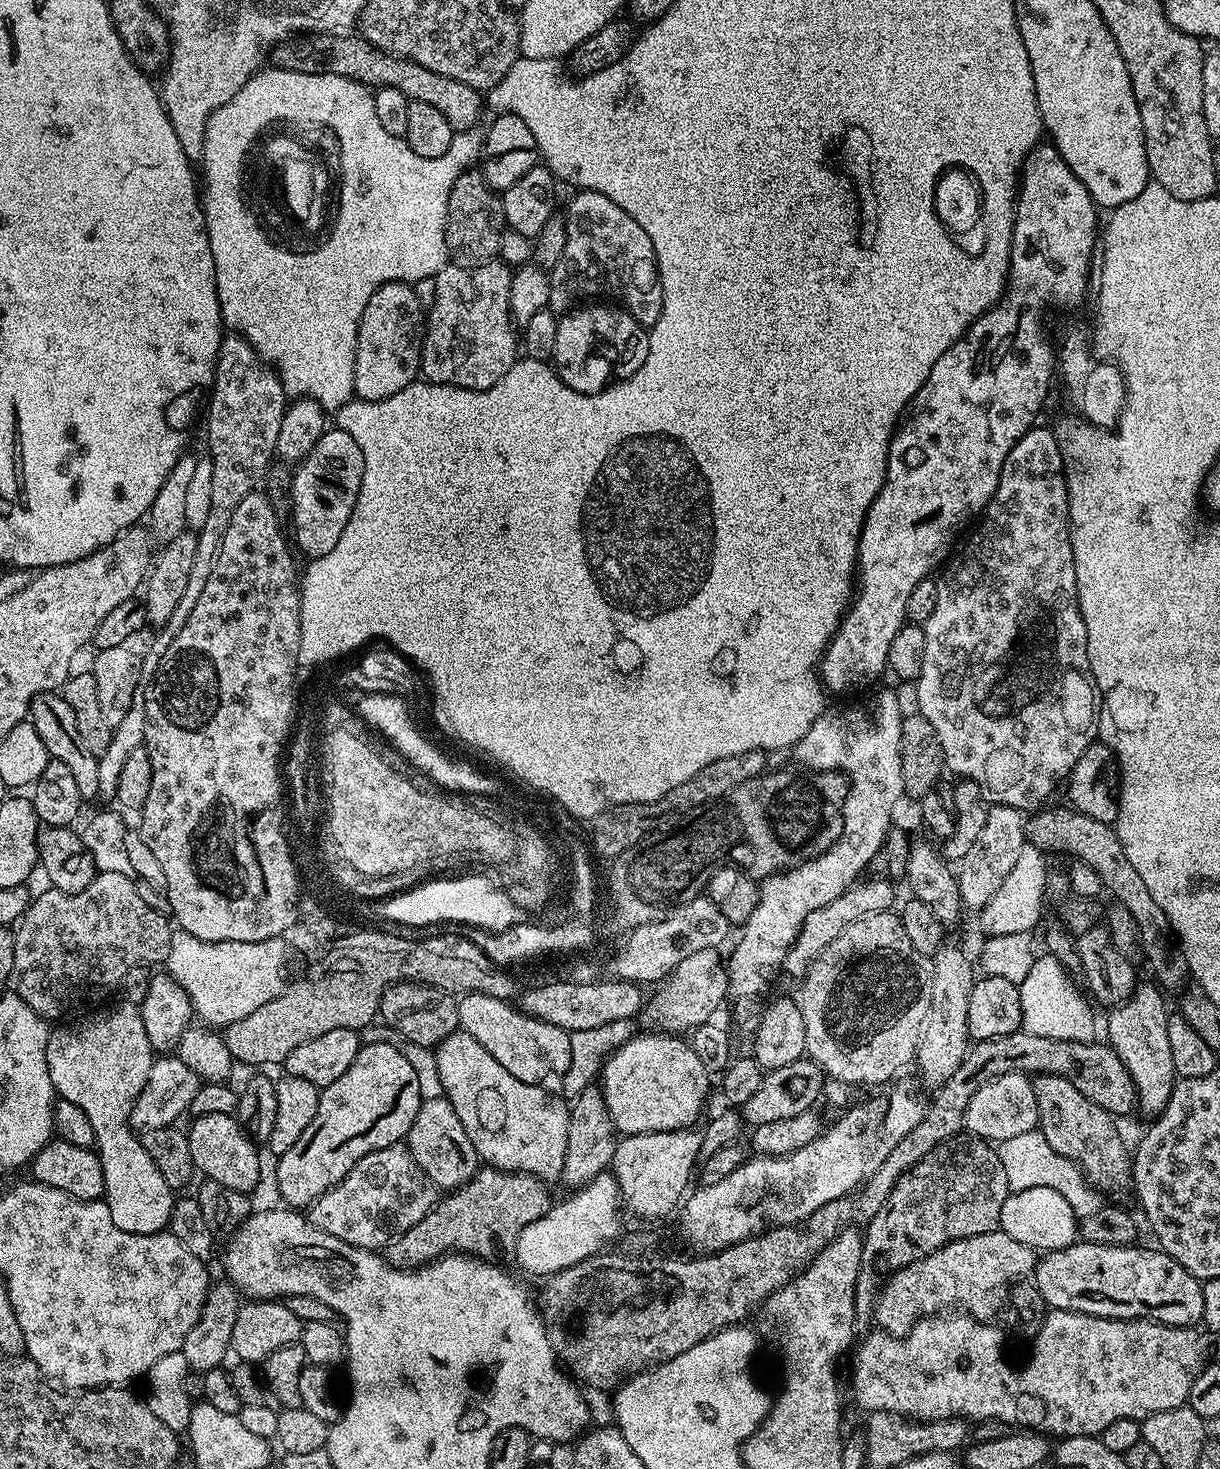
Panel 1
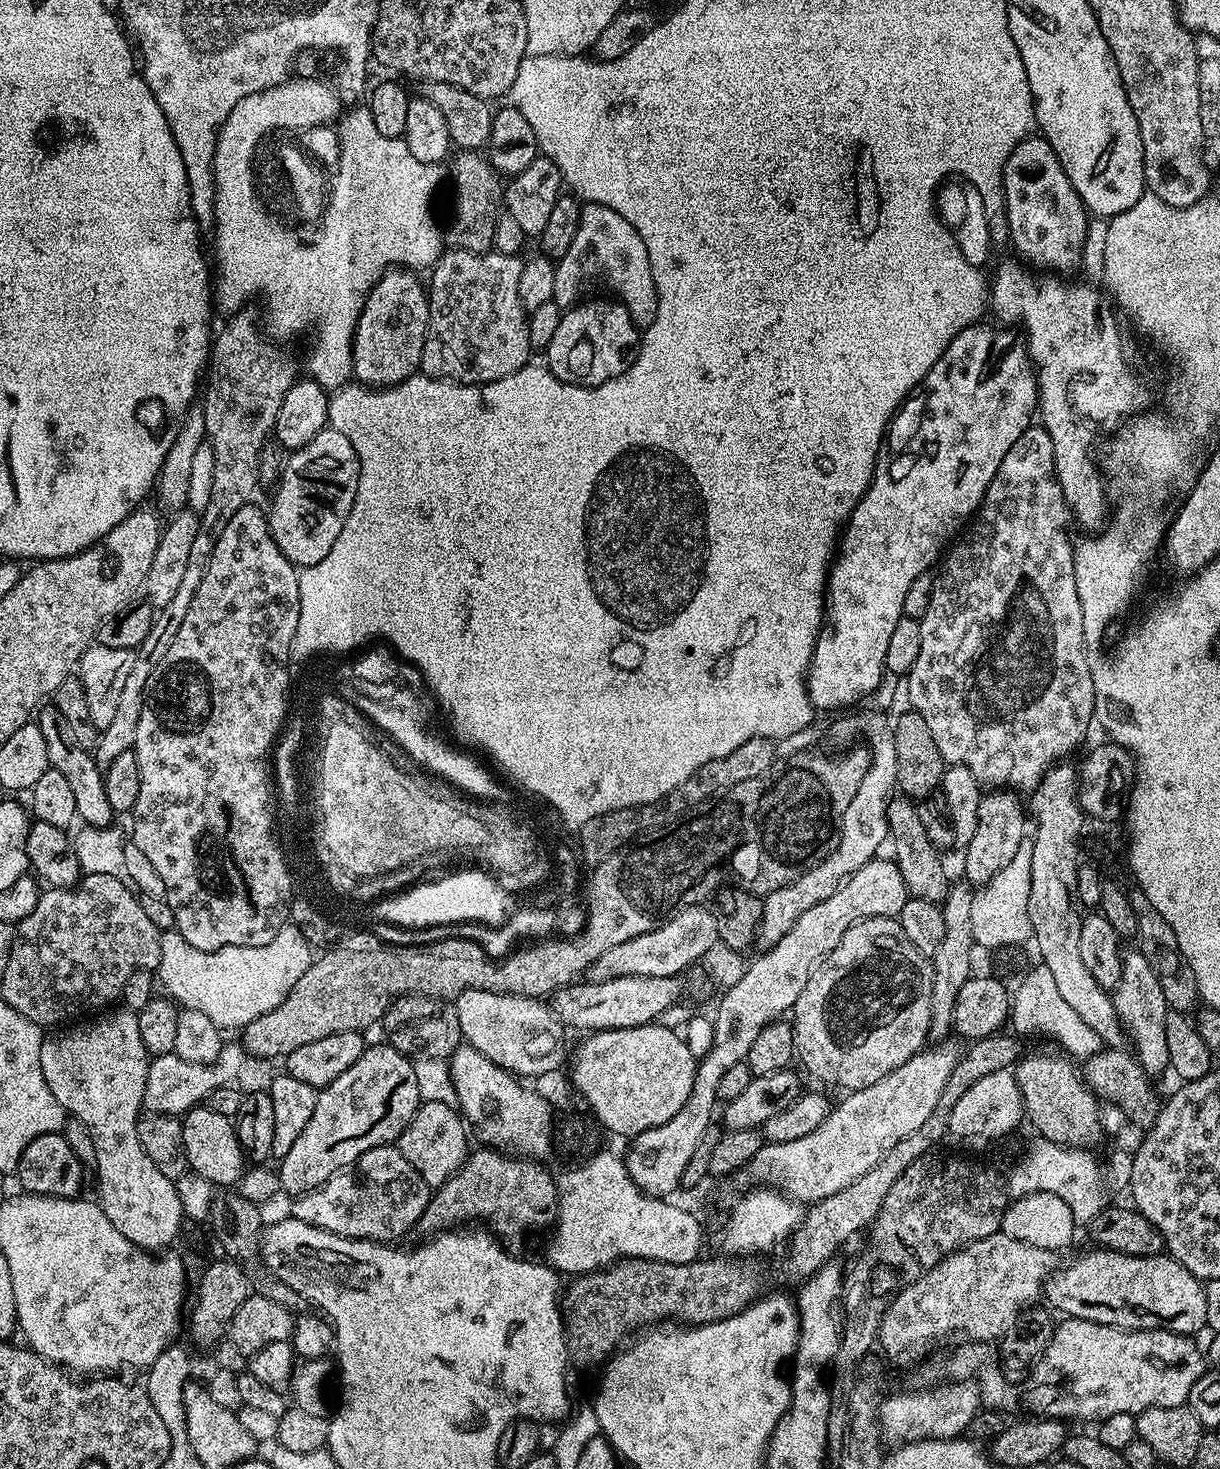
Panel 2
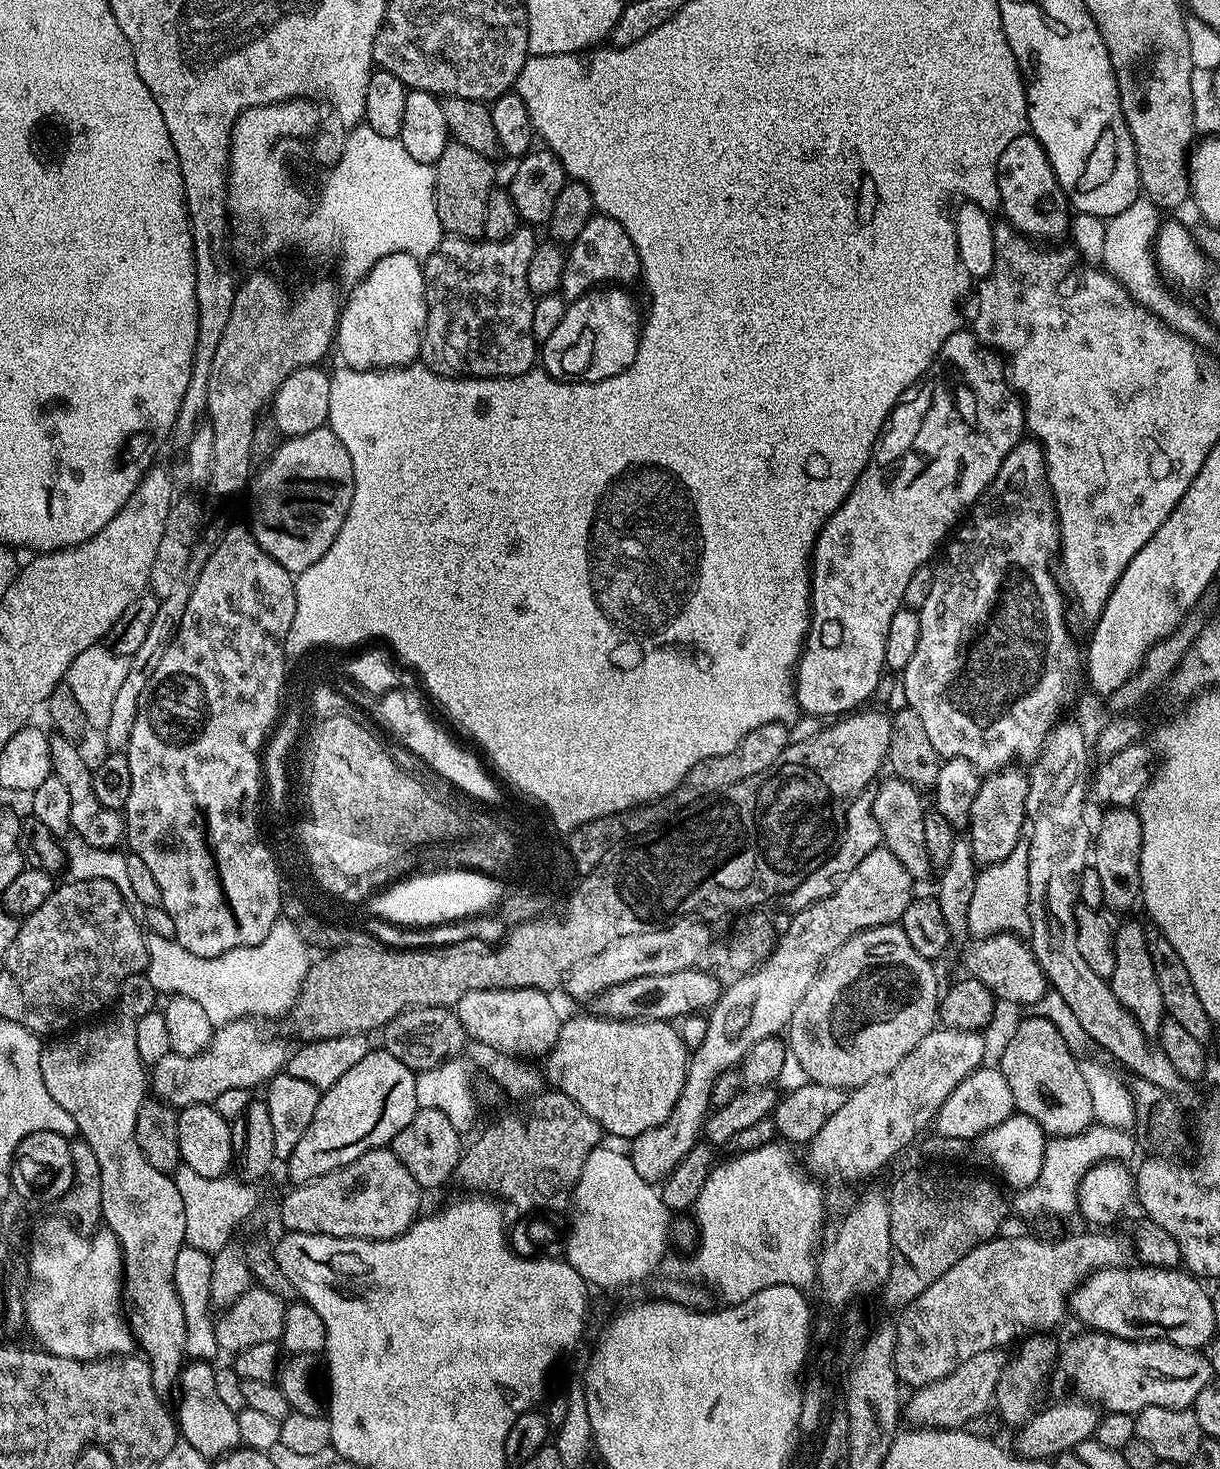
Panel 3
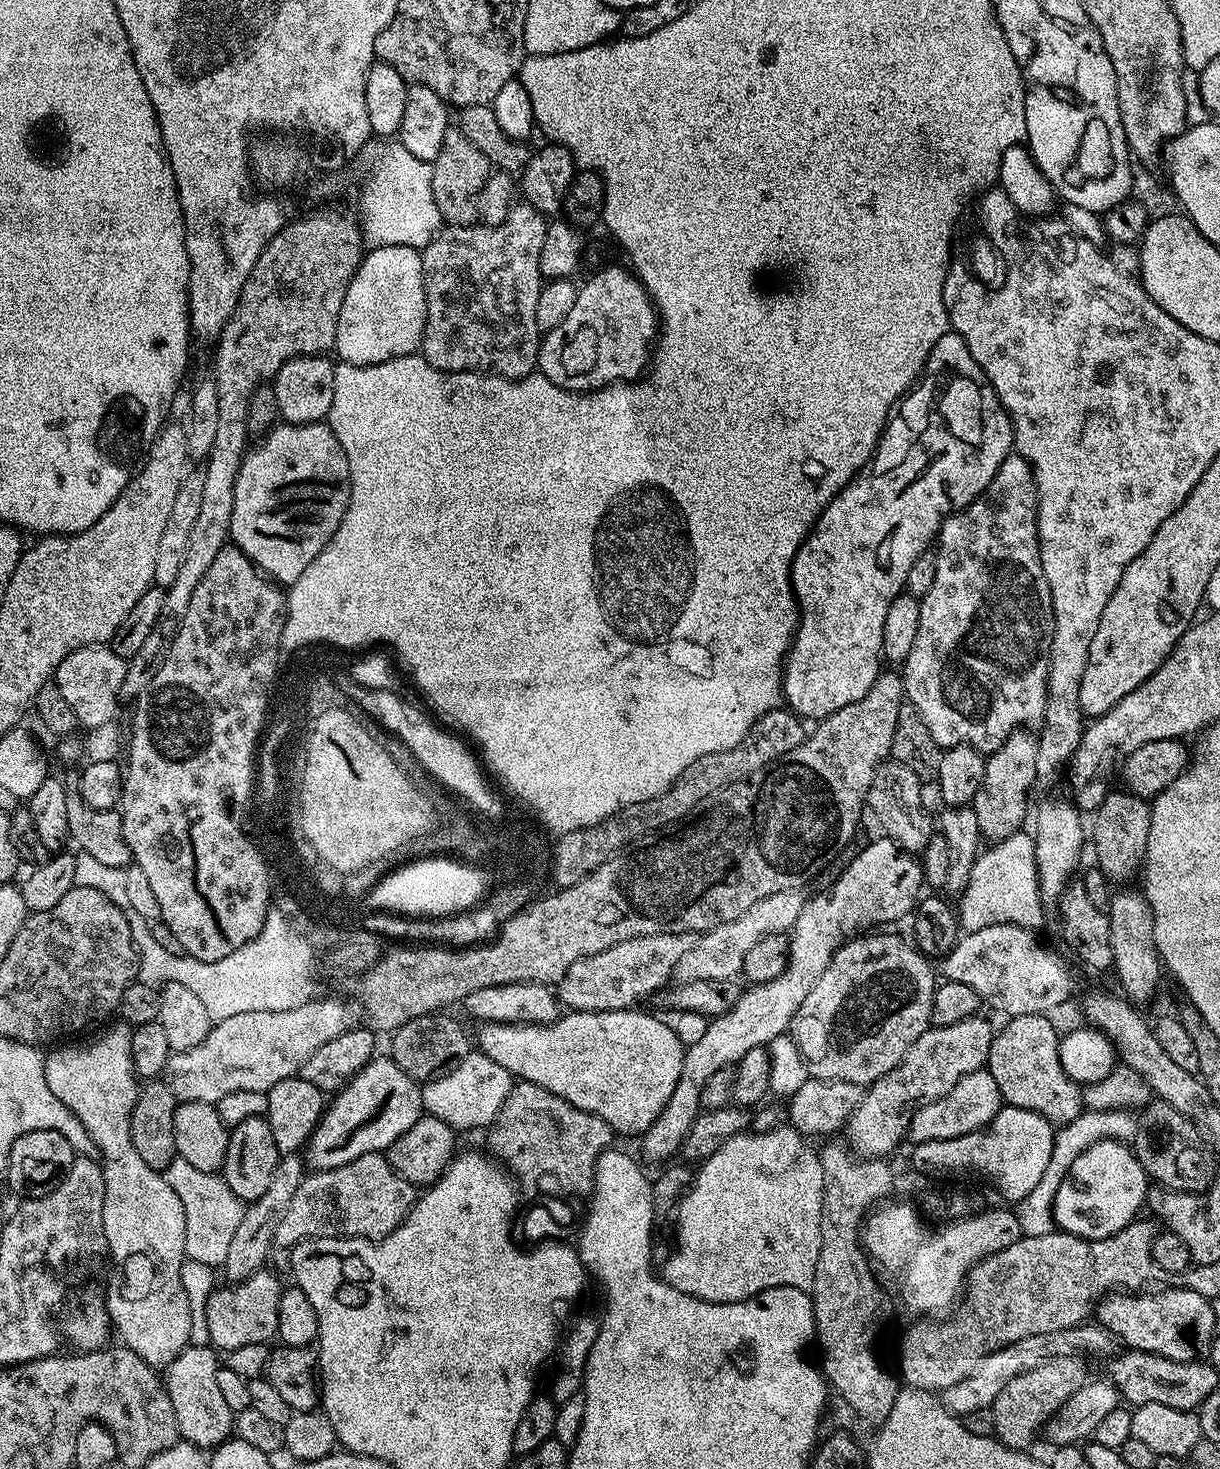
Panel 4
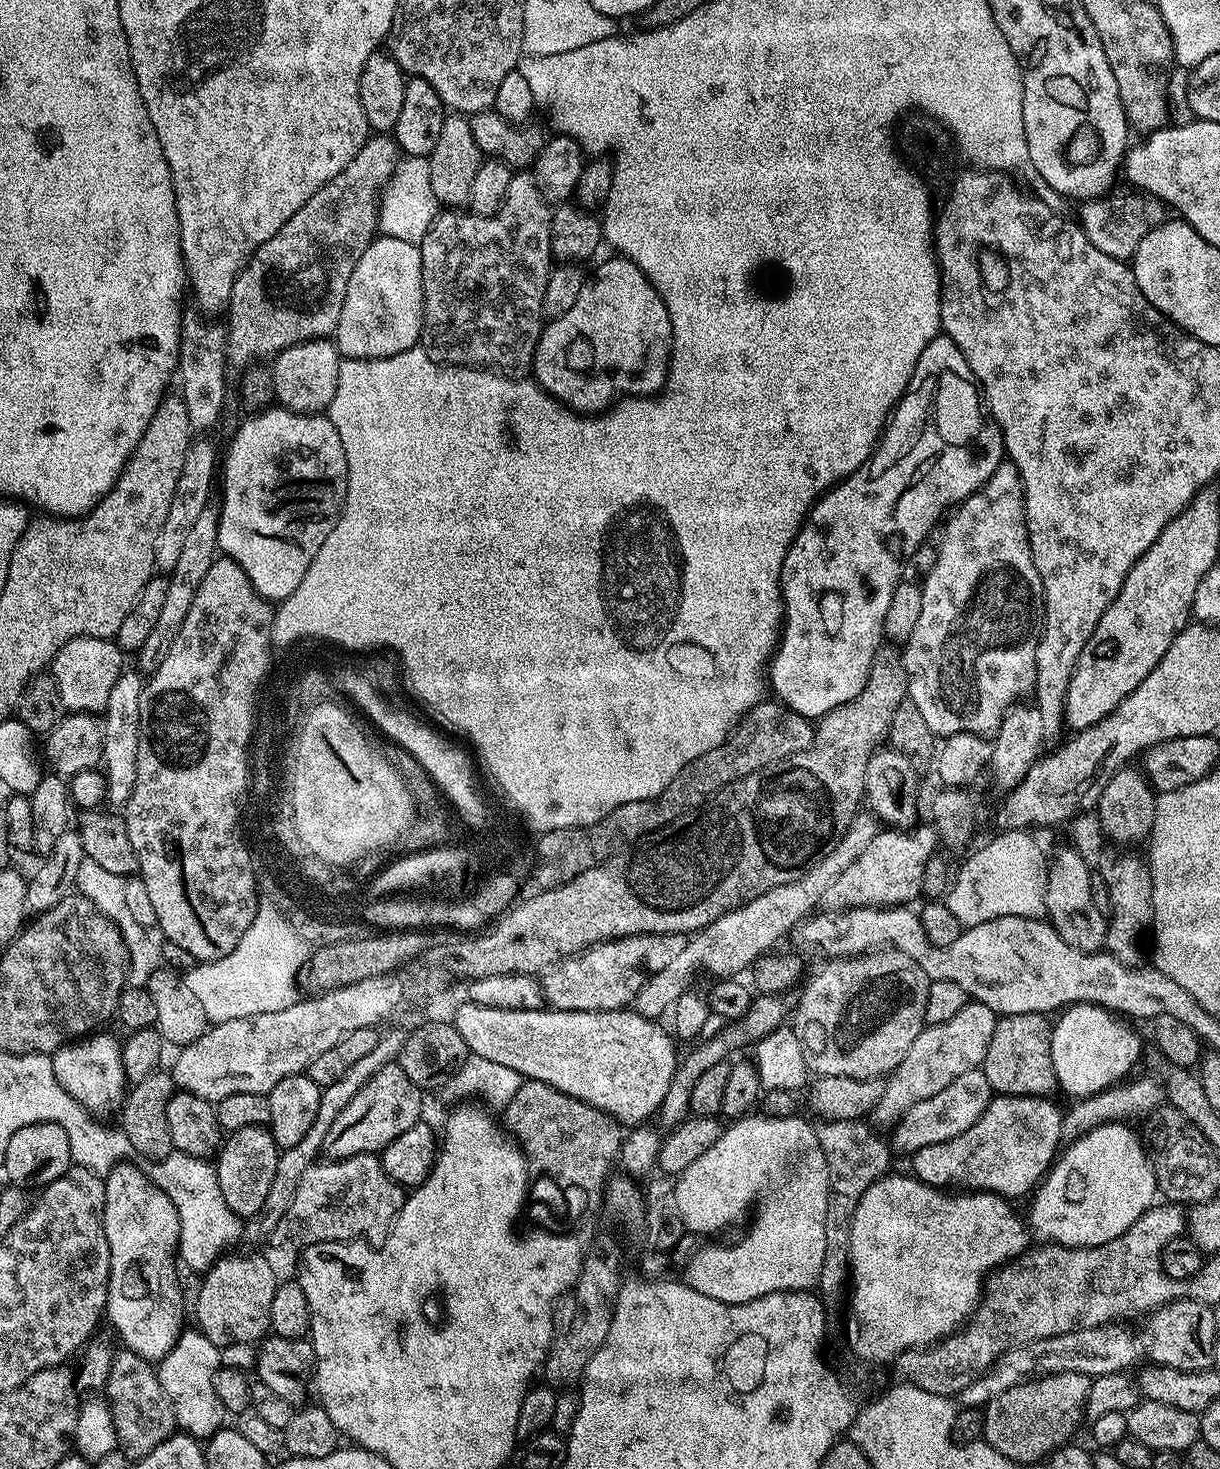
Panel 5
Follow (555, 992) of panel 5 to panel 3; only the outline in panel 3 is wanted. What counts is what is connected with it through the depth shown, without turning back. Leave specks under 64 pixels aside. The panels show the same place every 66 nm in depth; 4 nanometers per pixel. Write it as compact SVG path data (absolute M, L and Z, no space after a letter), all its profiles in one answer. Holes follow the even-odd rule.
M689 918L677 920L669 928L650 930L650 934L630 934L630 938L618 938L618 942L610 942L602 954L594 954L594 958L586 958L586 962L579 964L569 974L566 989L576 1000L584 1000L587 996L598 998L616 984L625 984L634 978L674 974L674 970L693 967L712 940L712 932L708 928L711 927L705 921Z

